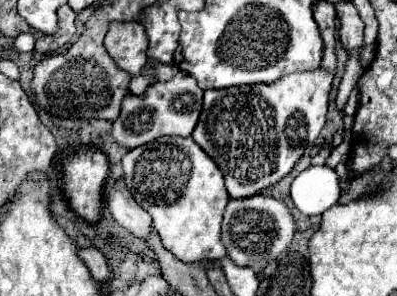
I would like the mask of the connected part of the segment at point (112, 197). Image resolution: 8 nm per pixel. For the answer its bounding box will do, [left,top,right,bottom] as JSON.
[107,179,151,239]

